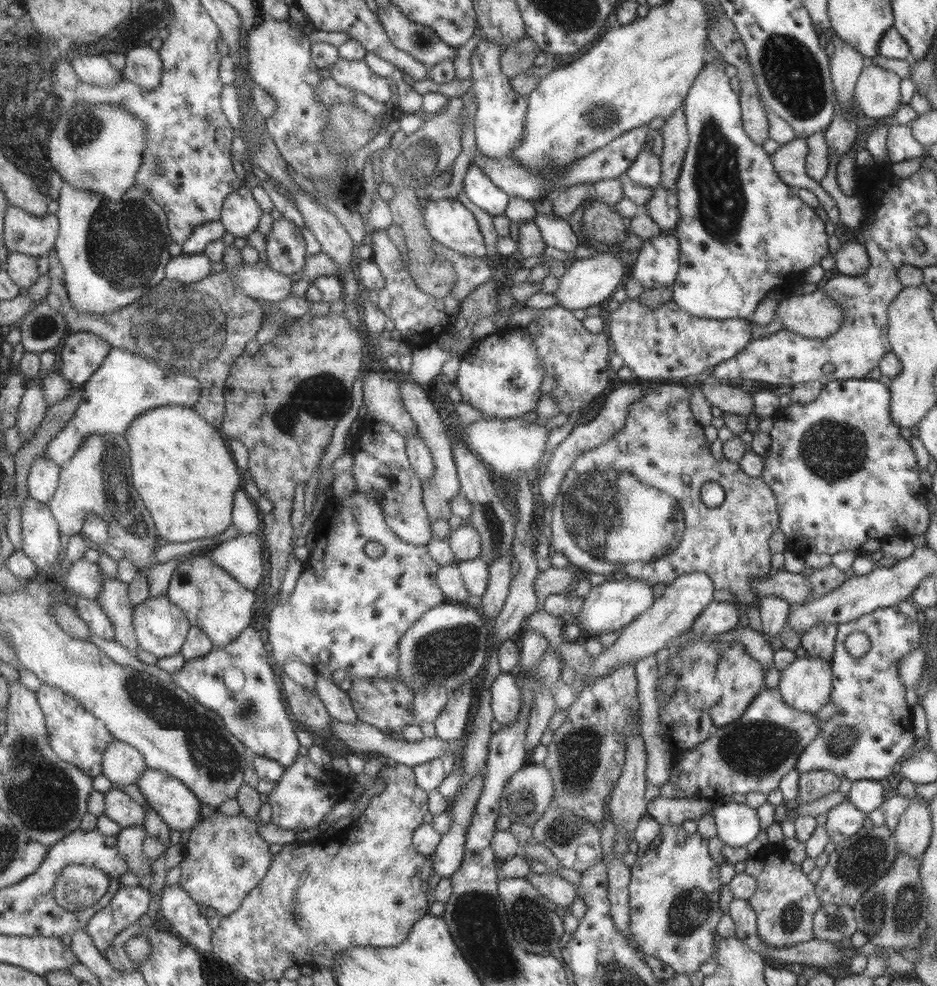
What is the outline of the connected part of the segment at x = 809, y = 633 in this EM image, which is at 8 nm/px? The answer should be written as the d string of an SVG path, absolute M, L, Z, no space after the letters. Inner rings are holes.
M825 623L813 625L800 635L800 645L807 655L823 657L823 660L831 662L830 656L834 647L837 623Z

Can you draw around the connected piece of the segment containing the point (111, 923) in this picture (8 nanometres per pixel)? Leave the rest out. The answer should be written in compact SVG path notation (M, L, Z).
M138 886L123 887L106 908L97 912L89 922L88 932L95 946L101 952L107 952L117 936L139 923L139 918L149 912L151 892Z

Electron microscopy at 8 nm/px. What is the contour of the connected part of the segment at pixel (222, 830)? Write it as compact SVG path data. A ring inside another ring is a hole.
M218 811L202 817L190 831L183 853L183 891L195 902L212 908L216 915L225 917L237 911L247 893L255 888L267 873L272 860L269 843L257 834L257 824L243 813L226 816Z

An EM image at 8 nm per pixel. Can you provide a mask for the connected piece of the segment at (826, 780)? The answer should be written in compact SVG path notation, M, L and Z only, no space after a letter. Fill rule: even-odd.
M810 770L799 774L797 778L797 796L793 805L797 806L801 802L813 802L829 792L837 791L840 778L828 770Z

